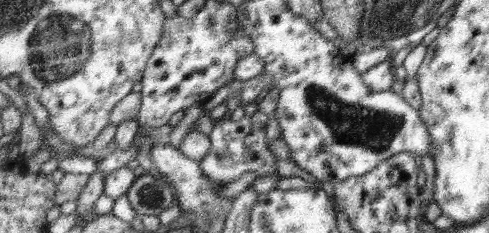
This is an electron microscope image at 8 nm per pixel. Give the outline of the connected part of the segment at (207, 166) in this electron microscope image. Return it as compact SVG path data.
M256 110L253 115L244 115L244 118L233 121L220 120L210 135L213 147L211 153L201 161L204 173L222 183L233 183L241 179L248 171L261 176L276 171L275 156L270 152L265 137L267 115L261 110Z

